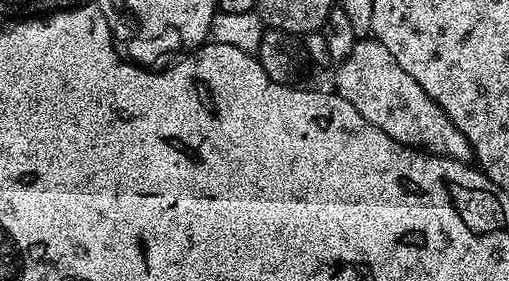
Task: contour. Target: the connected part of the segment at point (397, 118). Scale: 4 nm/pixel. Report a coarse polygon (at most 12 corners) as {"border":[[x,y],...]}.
{"border":[[375,40],[336,94],[399,144],[469,162],[467,136]]}

